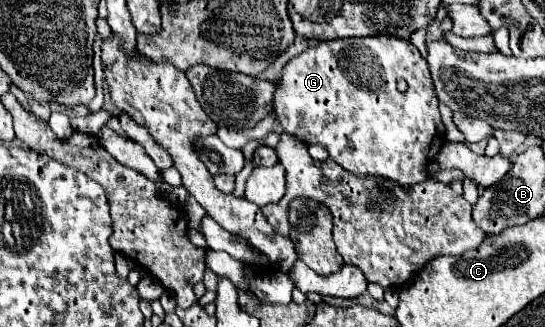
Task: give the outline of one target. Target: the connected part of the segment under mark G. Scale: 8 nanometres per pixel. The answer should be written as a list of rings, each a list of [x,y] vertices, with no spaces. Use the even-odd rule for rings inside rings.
[[[394,35],[350,37],[310,45],[304,53],[286,63],[280,77],[280,89],[274,95],[274,111],[286,133],[306,145],[322,145],[330,159],[348,173],[356,177],[382,175],[408,187],[426,181],[426,167],[436,159],[442,143],[446,141],[426,61],[414,43]],[[398,79],[406,79],[408,83],[404,93],[396,89]]]

